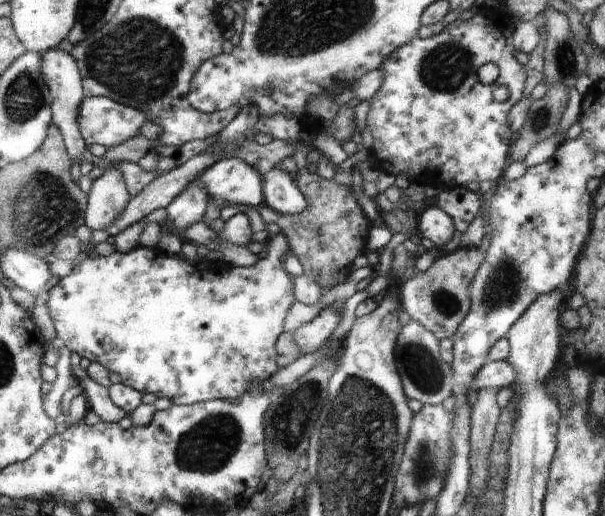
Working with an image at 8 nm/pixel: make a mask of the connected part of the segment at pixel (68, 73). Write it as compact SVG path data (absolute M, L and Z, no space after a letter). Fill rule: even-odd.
M52 49L42 54L40 70L52 99L52 123L62 135L64 146L72 162L74 162L75 159L77 159L78 162L82 162L84 159L83 152L85 152L89 146L80 136L78 126L79 110L86 97L77 62L71 54L65 53L63 50Z

